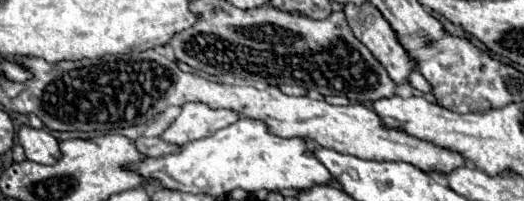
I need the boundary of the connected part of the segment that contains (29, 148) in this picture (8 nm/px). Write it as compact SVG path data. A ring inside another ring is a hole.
M21 127L19 131L19 143L25 149L25 155L33 163L41 165L53 165L61 159L59 141L47 133L45 129L33 129L33 127Z

